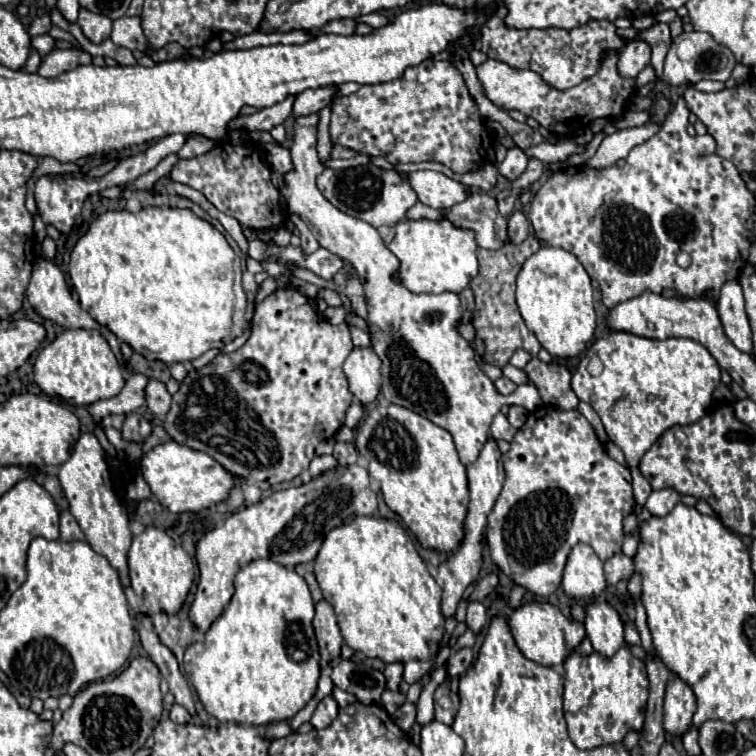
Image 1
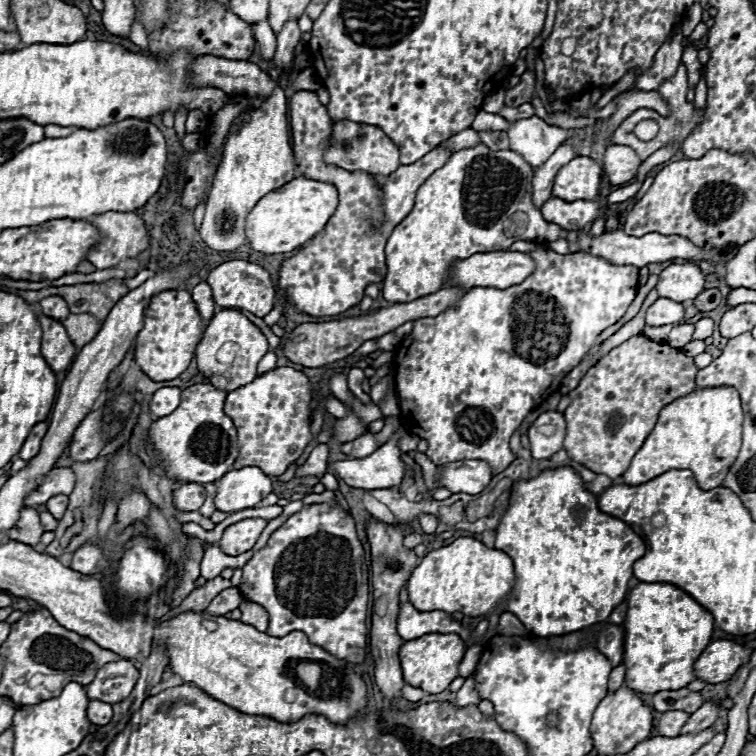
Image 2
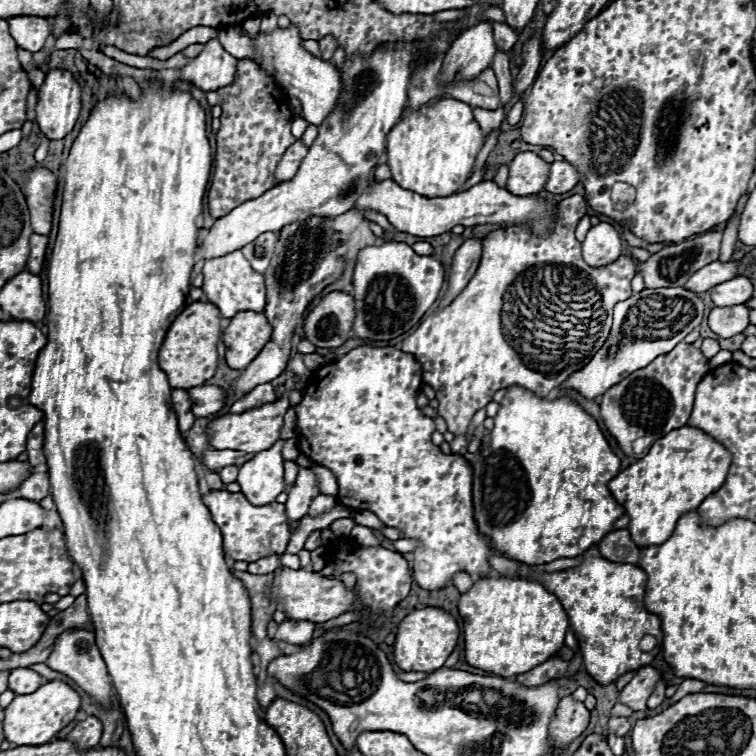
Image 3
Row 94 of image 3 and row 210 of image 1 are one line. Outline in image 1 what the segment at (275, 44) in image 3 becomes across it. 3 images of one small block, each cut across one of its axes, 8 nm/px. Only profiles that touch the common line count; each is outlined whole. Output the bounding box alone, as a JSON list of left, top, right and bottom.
[280,114,542,464]

